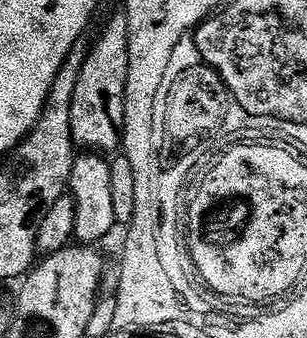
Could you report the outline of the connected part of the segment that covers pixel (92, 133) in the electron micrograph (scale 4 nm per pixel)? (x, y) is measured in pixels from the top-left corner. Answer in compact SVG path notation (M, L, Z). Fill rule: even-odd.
M126 16L113 18L86 54L75 95L71 101L73 142L89 153L106 153L122 146L127 108L126 83L130 67L129 22Z

